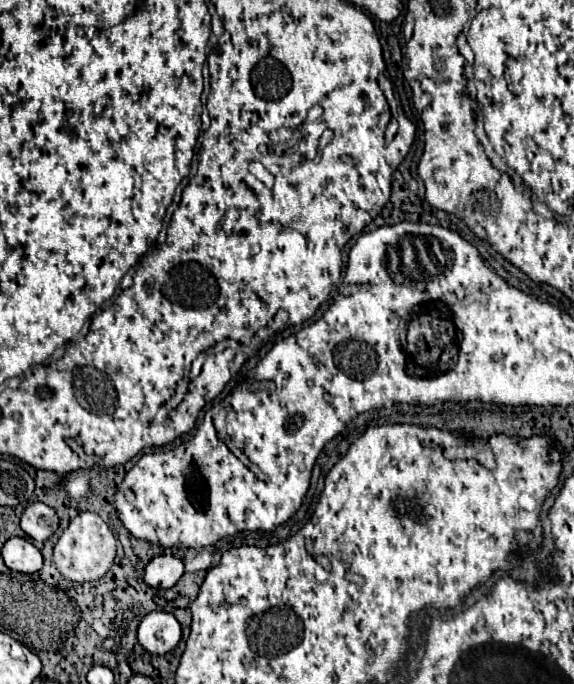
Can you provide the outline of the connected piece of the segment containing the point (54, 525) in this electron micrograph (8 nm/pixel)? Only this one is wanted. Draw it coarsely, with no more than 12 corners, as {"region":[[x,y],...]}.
{"region":[[34,502],[24,510],[20,528],[38,542],[58,530],[58,514]]}

